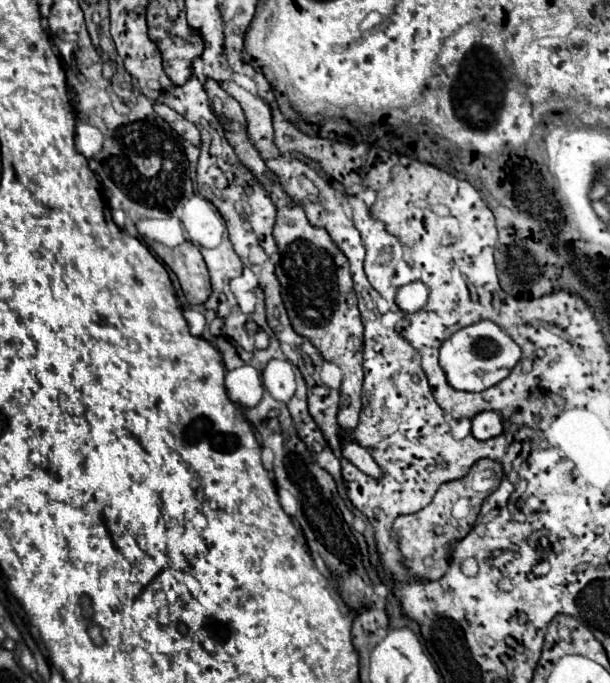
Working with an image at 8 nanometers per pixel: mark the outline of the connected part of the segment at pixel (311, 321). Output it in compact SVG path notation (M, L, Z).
M215 80L205 82L205 90L209 94L211 110L223 124L237 124L241 130L225 130L227 142L233 146L241 164L257 178L271 196L277 206L277 222L273 228L273 238L279 248L279 264L275 268L275 276L281 282L281 296L291 320L293 330L299 336L305 336L325 360L337 364L343 372L341 384L341 406L339 406L339 426L343 430L353 430L359 422L361 412L361 384L363 384L363 324L357 310L357 296L353 292L353 280L349 274L349 262L333 244L329 234L323 228L315 228L307 222L305 212L299 204L295 204L285 190L281 188L277 176L265 166L259 152L247 138L247 122L243 110L235 98L231 98Z

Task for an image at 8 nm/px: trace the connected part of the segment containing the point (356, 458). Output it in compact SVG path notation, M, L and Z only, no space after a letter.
M343 442L343 456L353 462L359 470L363 470L365 474L373 476L373 478L381 478L381 468L375 464L375 460L371 458L371 454L361 448L355 442Z

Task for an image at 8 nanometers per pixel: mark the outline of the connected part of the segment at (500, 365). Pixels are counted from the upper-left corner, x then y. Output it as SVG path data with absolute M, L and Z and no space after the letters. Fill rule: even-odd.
M481 320L467 328L461 328L451 338L447 338L439 349L439 364L451 388L465 392L483 392L503 378L509 376L513 366L521 358L521 348L511 340L511 336L501 330L495 322Z

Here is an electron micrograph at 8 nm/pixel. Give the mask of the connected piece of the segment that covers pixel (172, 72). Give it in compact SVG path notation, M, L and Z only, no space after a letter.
M169 64L169 68L165 68L165 72L167 72L167 76L171 78L171 82L173 84L183 84L189 76L191 76L191 70L185 70L185 68L175 68L173 64Z

